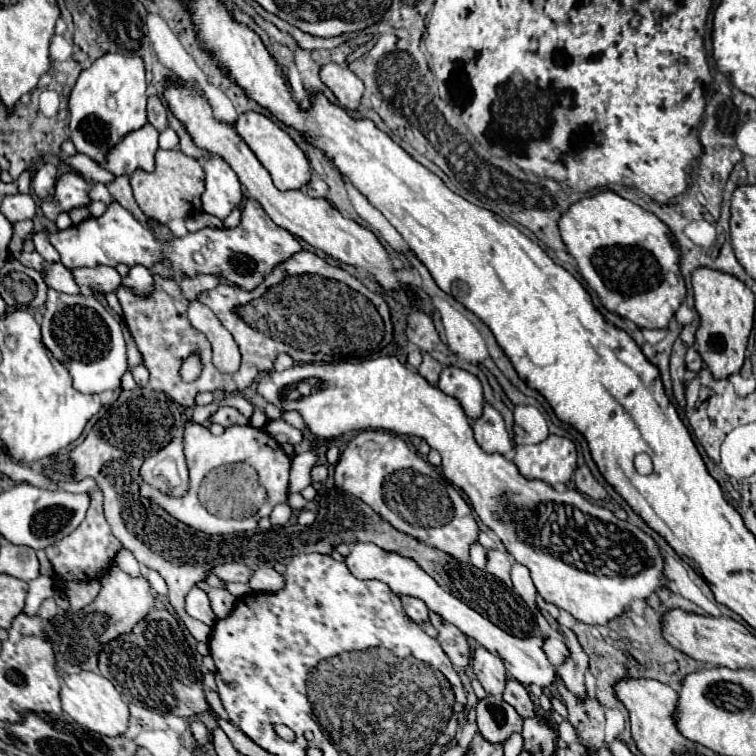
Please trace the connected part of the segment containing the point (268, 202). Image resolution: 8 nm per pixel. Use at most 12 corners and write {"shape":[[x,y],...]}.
{"shape":[[195,84],[163,98],[195,146],[221,156],[277,226],[401,288],[371,230],[325,198],[277,190]]}

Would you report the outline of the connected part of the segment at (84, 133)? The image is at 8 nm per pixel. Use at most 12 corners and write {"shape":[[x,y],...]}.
{"shape":[[105,54],[69,96],[69,140],[103,164],[147,124],[139,56]]}

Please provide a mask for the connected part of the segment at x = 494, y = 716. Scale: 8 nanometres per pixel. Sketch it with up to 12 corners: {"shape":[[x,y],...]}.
{"shape":[[503,698],[477,702],[485,740],[505,742],[523,718]]}

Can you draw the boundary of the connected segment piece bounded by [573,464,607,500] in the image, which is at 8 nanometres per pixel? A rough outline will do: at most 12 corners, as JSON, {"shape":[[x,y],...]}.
{"shape":[[585,464],[575,470],[573,482],[581,494],[601,500],[605,488]]}

